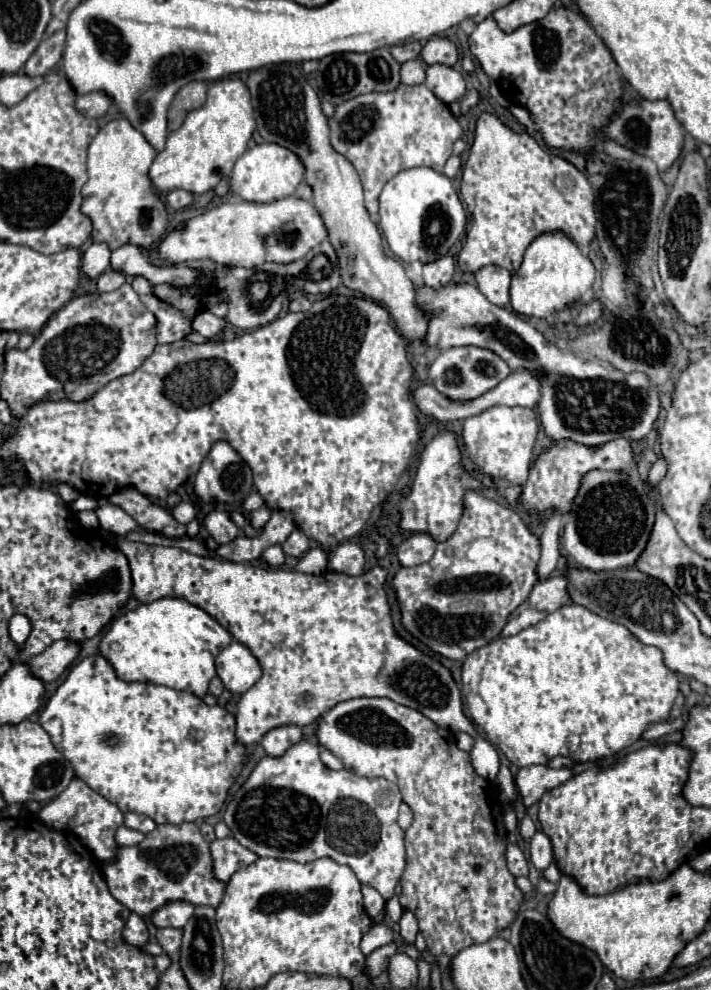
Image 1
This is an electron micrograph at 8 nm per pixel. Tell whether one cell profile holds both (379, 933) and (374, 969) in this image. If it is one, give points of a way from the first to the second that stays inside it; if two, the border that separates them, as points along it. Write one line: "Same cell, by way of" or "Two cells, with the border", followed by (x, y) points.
Two cells, with the border (366, 955), (370, 955), (374, 950), (380, 948), (380, 946), (386, 946), (386, 944), (390, 944), (390, 942), (393, 942)

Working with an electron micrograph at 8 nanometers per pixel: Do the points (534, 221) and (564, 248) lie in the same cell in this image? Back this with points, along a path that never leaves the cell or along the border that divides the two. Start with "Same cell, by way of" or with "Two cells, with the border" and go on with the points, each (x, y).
Two cells, with the border (511, 273), (517, 272), (520, 269), (528, 246), (542, 234), (563, 232), (574, 244), (581, 248)

